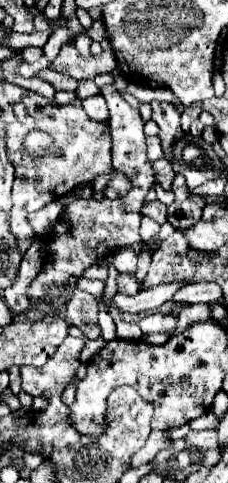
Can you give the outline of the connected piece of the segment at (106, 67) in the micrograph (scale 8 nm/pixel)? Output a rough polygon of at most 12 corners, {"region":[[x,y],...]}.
{"region":[[74,42],[60,48],[50,70],[92,80],[116,68],[112,50],[82,56]]}

